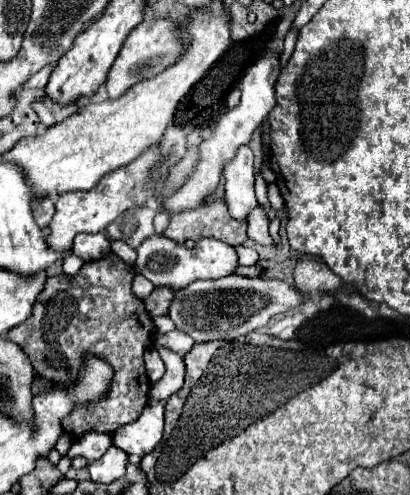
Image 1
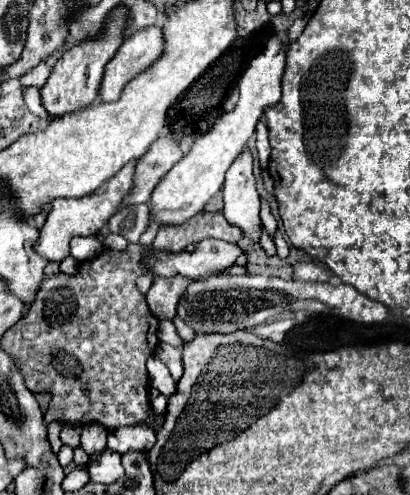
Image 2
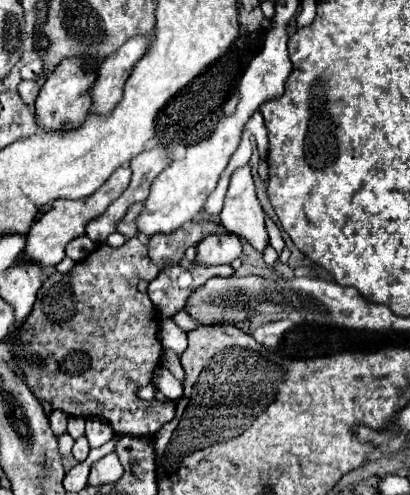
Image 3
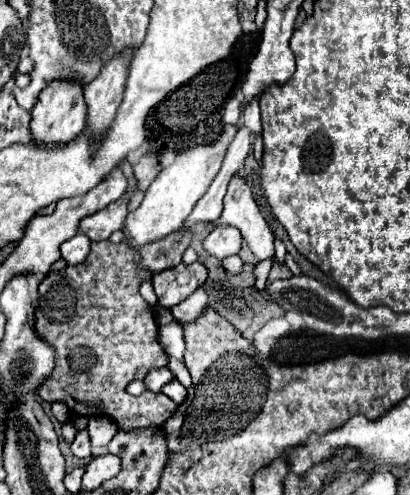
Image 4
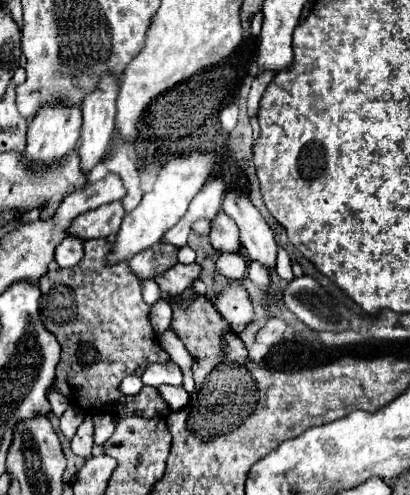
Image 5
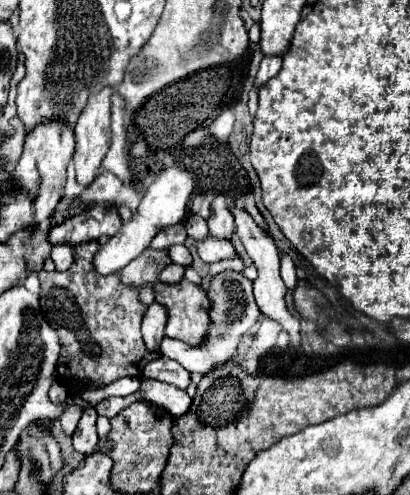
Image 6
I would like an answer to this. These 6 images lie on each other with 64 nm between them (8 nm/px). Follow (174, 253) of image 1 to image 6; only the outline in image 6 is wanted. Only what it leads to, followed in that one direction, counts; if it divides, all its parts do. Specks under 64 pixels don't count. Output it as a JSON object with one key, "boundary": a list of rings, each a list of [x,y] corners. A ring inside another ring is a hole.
{"boundary":[[[216,194],[210,206],[210,218],[208,218],[210,234],[212,236],[222,236],[222,238],[232,238],[234,234],[234,216],[228,206],[228,198],[224,194]]]}

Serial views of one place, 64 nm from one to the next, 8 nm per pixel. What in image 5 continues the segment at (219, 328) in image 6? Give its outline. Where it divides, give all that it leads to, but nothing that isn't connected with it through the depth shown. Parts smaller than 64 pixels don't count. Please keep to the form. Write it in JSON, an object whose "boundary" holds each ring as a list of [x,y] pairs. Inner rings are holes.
{"boundary":[[[228,280],[228,284],[216,296],[216,310],[226,320],[232,334],[246,328],[254,320],[252,300],[242,282]],[[166,330],[166,332],[158,338],[158,342],[160,342],[160,346],[168,352],[168,356],[170,356],[182,370],[190,370],[192,364],[196,362],[196,356],[192,356],[192,354],[184,348],[182,340],[180,340],[172,330]]]}

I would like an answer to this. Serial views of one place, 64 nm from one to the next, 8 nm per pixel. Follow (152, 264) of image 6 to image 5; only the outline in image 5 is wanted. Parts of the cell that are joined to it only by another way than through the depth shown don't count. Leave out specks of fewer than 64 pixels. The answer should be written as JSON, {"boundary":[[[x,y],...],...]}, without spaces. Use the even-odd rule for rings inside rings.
{"boundary":[[[154,244],[154,248],[146,248],[144,252],[136,254],[128,264],[132,274],[138,280],[148,280],[148,278],[156,278],[158,274],[162,274],[164,270],[172,268],[178,260],[176,260],[176,246],[170,244]]]}

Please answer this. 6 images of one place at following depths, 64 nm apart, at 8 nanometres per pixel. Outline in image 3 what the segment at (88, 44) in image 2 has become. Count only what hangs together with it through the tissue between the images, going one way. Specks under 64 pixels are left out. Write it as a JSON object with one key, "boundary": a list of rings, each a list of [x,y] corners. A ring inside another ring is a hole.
{"boundary":[[[76,58],[62,60],[62,64],[54,70],[54,74],[48,76],[48,80],[42,84],[38,98],[36,98],[36,124],[44,130],[52,132],[64,132],[64,130],[76,130],[82,126],[86,114],[92,108],[92,100],[88,96],[92,82],[96,80],[96,70],[84,70],[84,62]]]}

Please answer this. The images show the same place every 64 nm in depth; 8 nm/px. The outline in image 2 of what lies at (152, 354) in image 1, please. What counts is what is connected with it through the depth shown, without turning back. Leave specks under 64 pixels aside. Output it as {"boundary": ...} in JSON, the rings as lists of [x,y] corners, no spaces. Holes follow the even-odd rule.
{"boundary":[[[152,356],[148,360],[148,374],[150,374],[150,384],[160,392],[164,394],[166,398],[170,398],[174,392],[176,392],[176,380],[170,376],[168,368],[160,362],[160,358]]]}

